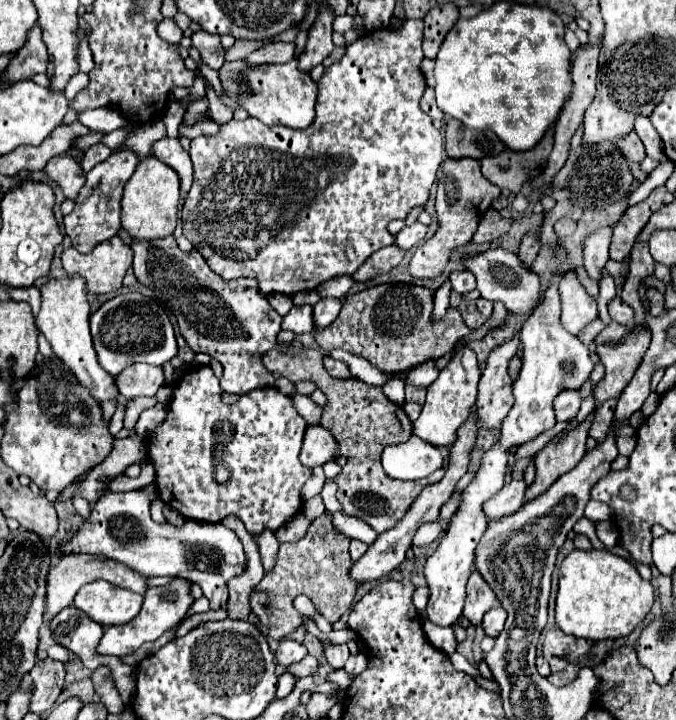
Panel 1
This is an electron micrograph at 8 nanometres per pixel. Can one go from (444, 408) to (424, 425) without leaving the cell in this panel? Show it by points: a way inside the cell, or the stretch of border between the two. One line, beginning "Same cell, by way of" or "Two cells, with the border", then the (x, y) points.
Same cell, by way of (434, 417)

